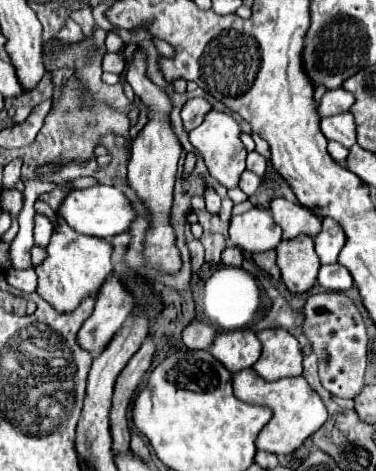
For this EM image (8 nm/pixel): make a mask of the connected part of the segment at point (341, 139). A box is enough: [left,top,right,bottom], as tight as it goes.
[321,112,357,148]

